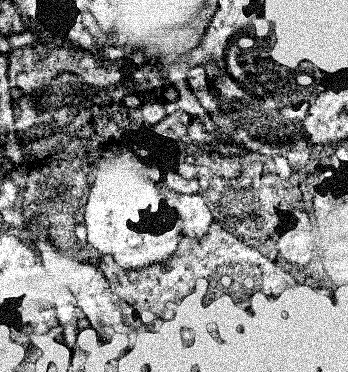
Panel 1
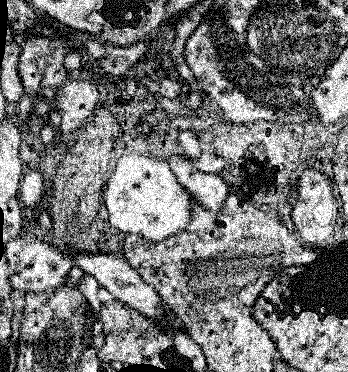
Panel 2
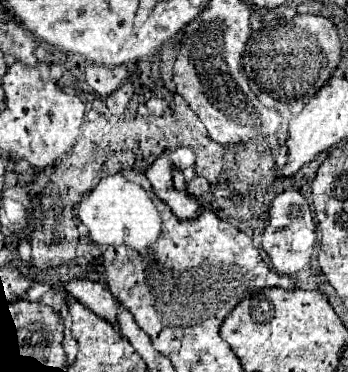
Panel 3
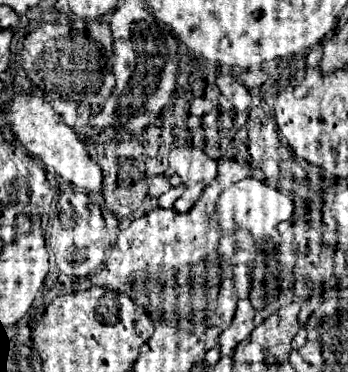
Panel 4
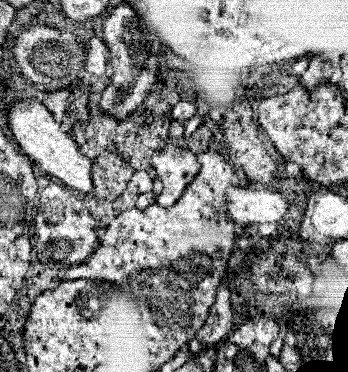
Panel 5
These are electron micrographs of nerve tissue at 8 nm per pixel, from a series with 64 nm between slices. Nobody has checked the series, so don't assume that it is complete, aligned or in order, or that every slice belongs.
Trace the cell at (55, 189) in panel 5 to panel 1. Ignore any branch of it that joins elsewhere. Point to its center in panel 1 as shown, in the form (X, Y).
(296, 243)

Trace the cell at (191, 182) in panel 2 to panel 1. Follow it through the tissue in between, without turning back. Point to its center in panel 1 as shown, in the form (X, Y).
(197, 218)

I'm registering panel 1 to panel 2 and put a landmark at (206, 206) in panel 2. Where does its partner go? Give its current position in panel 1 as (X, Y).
(184, 228)

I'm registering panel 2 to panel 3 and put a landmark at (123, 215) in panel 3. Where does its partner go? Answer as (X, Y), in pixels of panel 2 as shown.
(144, 197)

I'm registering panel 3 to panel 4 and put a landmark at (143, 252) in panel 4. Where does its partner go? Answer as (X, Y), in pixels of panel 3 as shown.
(222, 250)

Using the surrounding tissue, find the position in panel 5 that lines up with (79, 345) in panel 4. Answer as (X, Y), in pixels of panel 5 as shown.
(57, 340)

